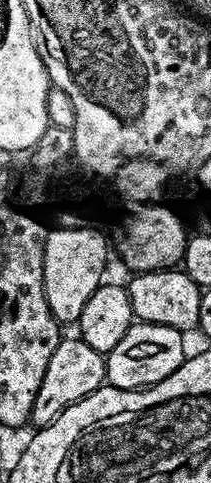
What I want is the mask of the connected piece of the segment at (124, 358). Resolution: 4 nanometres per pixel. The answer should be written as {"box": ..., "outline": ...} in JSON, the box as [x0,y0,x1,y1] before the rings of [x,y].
{"box":[105,322,187,388],"outline":[[[134,322],[123,334],[119,346],[115,346],[105,357],[105,378],[115,388],[148,388],[167,378],[187,358],[186,337],[171,326]]]}

